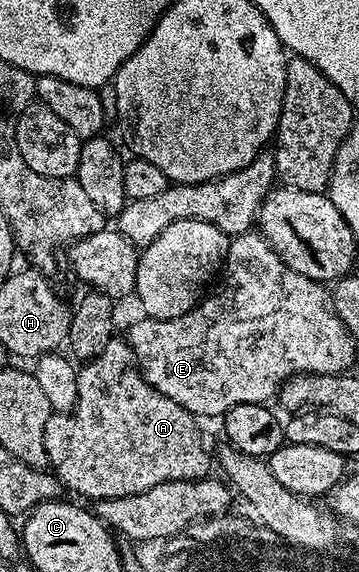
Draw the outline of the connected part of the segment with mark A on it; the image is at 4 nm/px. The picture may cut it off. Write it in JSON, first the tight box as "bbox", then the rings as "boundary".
{"bbox":[43,340,209,500],"boundary":[[[111,340],[77,371],[77,398],[67,414],[50,413],[43,428],[43,444],[49,466],[66,491],[74,490],[85,498],[104,500],[122,498],[155,488],[164,482],[195,482],[206,477],[209,470],[209,450],[201,439],[198,419],[175,400],[160,394],[141,375],[133,361],[133,349],[128,341]]]}

